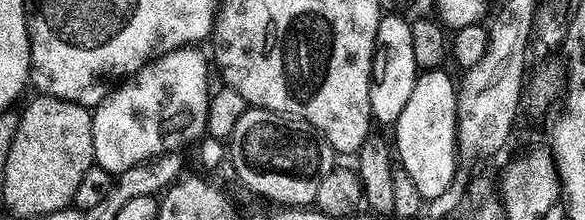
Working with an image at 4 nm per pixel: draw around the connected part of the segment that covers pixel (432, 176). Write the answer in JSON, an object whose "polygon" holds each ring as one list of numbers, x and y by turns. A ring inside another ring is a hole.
{"polygon":[[443,68,420,71,413,94,401,118,393,126,393,148,398,163,403,163,405,176,413,180,424,201,444,194,457,179,456,120,458,118,457,84]]}

